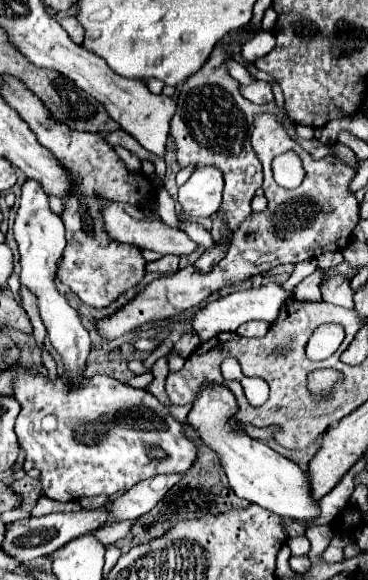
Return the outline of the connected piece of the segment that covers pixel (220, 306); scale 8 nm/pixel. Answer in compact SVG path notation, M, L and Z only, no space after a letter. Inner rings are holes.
M267 283L255 289L247 289L247 291L235 291L227 297L221 297L213 303L207 303L205 307L201 307L193 317L191 317L191 327L193 331L199 335L201 341L207 341L215 335L219 335L221 331L235 331L239 325L243 325L249 319L261 319L267 323L273 323L279 315L281 305L285 305L285 299L291 299L293 295L287 293L281 283Z

